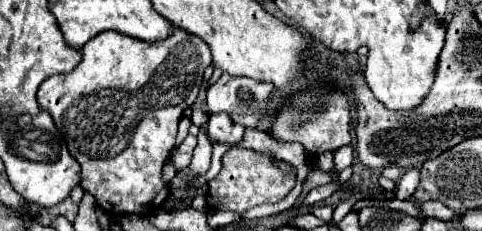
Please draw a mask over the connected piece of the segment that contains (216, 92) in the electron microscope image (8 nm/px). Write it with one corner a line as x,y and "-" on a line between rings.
221,74
221,78
207,92
207,106
211,112
227,112
233,122
245,128
255,128
269,102
275,86
257,82
253,78
235,78

